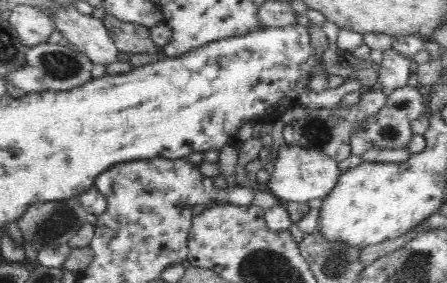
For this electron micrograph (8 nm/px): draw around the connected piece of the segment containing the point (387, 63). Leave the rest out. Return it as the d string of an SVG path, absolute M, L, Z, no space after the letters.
M394 48L384 53L377 82L387 95L408 84L408 76L411 74L410 64L412 58L398 54Z

